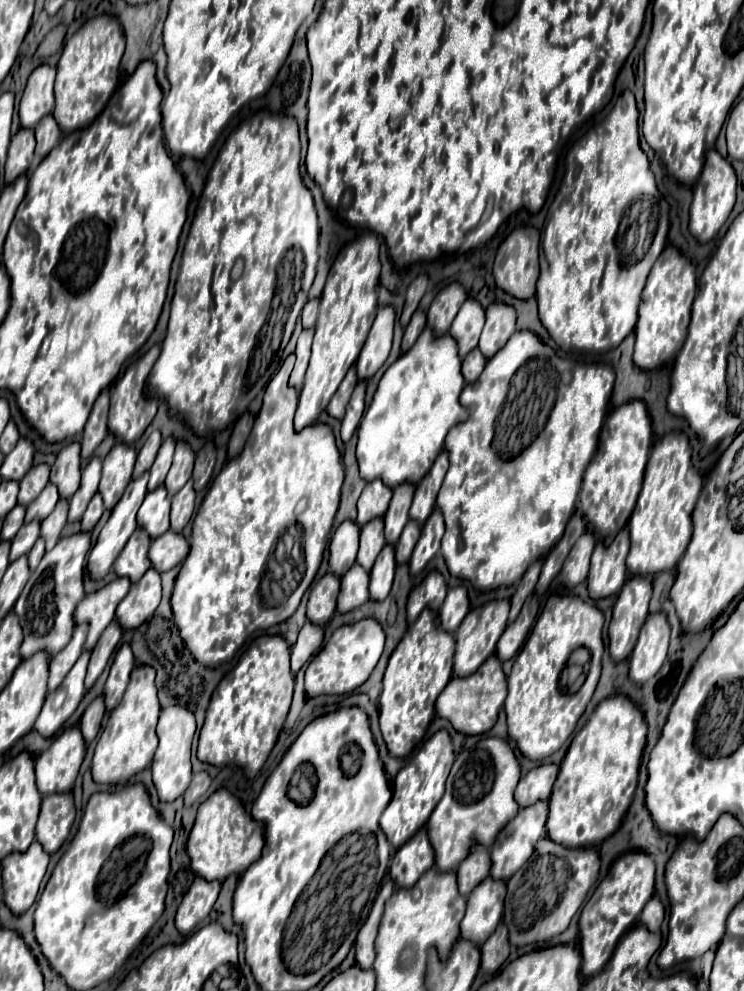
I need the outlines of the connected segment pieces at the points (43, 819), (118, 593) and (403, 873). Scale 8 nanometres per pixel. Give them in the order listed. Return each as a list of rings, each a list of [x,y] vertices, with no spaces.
[[[71,794],[45,796],[37,822],[37,842],[47,854],[57,852],[67,840],[75,820],[75,806]]]
[[[117,578],[105,588],[85,596],[79,602],[79,606],[75,608],[73,620],[75,624],[89,624],[89,634],[87,634],[83,650],[91,652],[95,648],[103,630],[113,622],[113,612],[117,604],[125,598],[125,592],[129,592],[129,586],[131,582],[127,578]]]
[[[421,828],[407,844],[403,844],[393,856],[389,876],[395,882],[395,888],[411,888],[423,872],[427,872],[435,862],[427,830]]]

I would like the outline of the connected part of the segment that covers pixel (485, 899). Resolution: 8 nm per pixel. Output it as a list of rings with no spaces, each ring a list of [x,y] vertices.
[[[487,878],[483,880],[467,900],[467,914],[461,922],[461,938],[477,946],[495,932],[503,916],[505,900],[505,882]]]

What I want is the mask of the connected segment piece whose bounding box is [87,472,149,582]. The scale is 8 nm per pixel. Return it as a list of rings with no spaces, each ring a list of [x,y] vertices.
[[[145,472],[137,480],[131,480],[123,498],[113,508],[111,518],[103,526],[103,530],[97,538],[97,544],[89,554],[87,570],[89,570],[91,580],[99,582],[109,574],[115,558],[127,544],[129,536],[135,532],[135,528],[137,528],[135,516],[147,494],[147,480],[149,480],[149,472]]]

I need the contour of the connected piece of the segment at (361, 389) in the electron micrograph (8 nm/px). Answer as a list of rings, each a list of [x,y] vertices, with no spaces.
[[[359,382],[353,396],[351,396],[351,402],[347,406],[347,414],[343,418],[343,426],[341,426],[341,440],[343,442],[349,442],[353,432],[357,430],[359,422],[361,422],[361,416],[363,416],[363,410],[365,410],[365,384]]]

